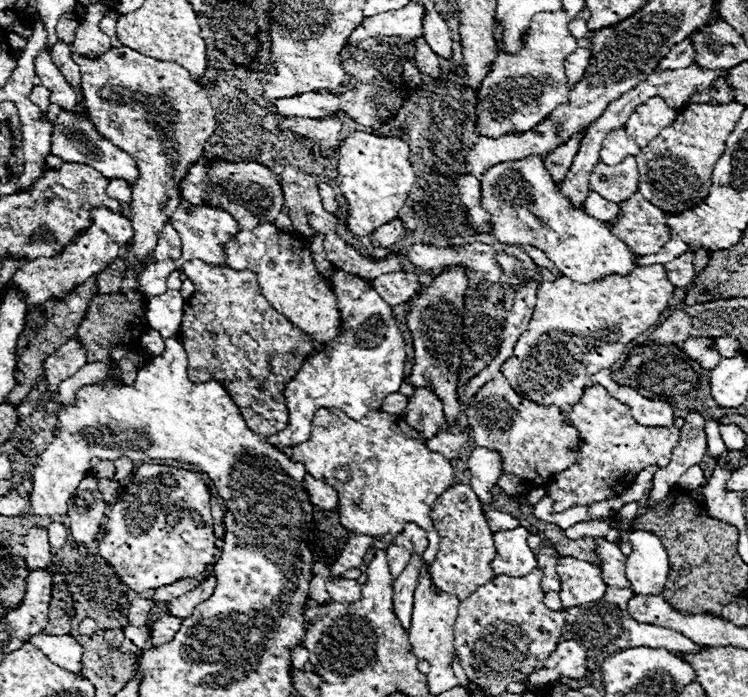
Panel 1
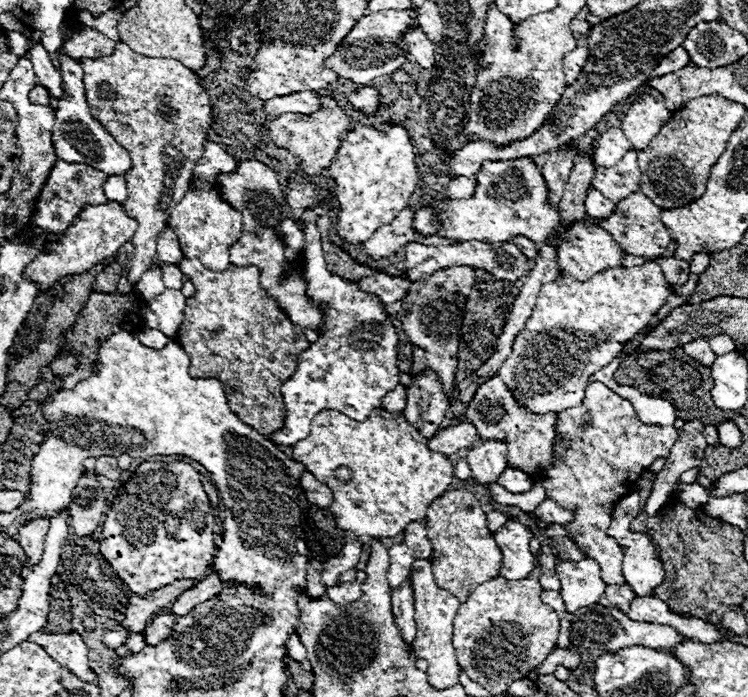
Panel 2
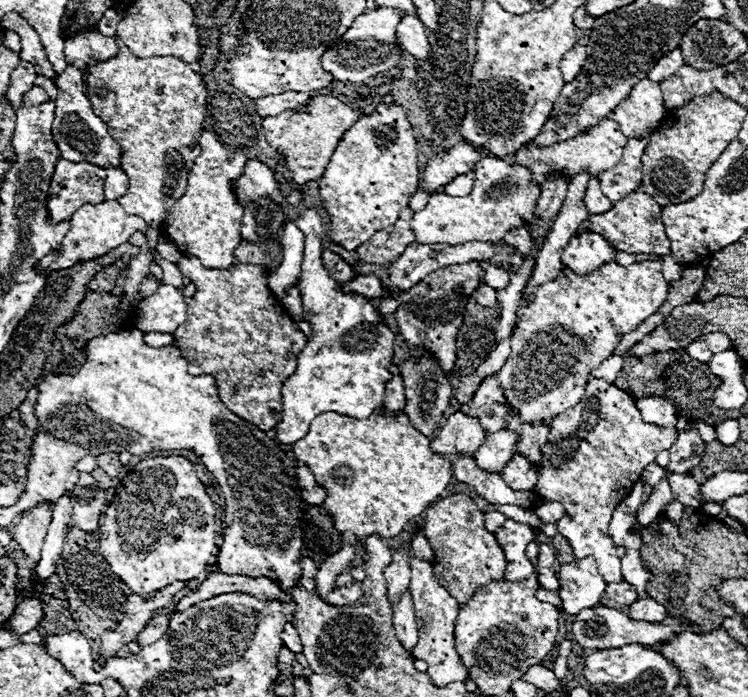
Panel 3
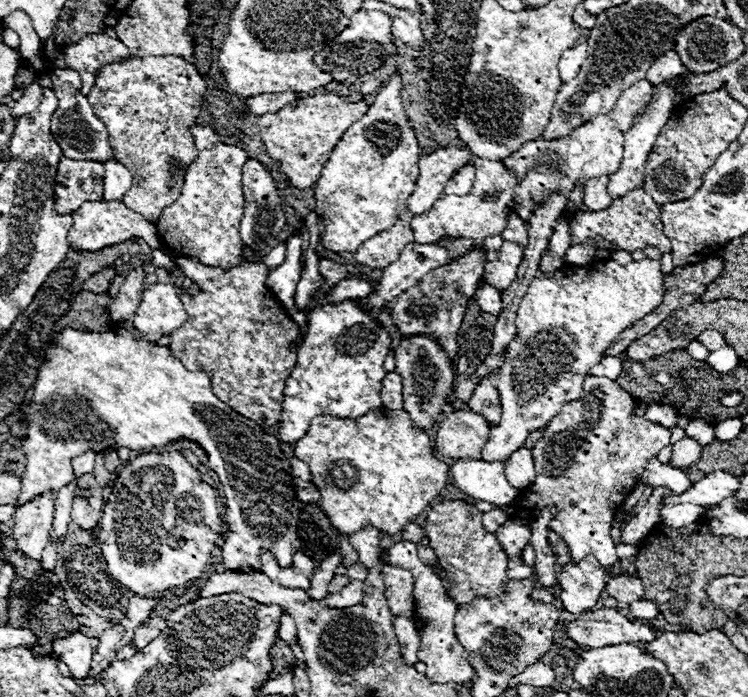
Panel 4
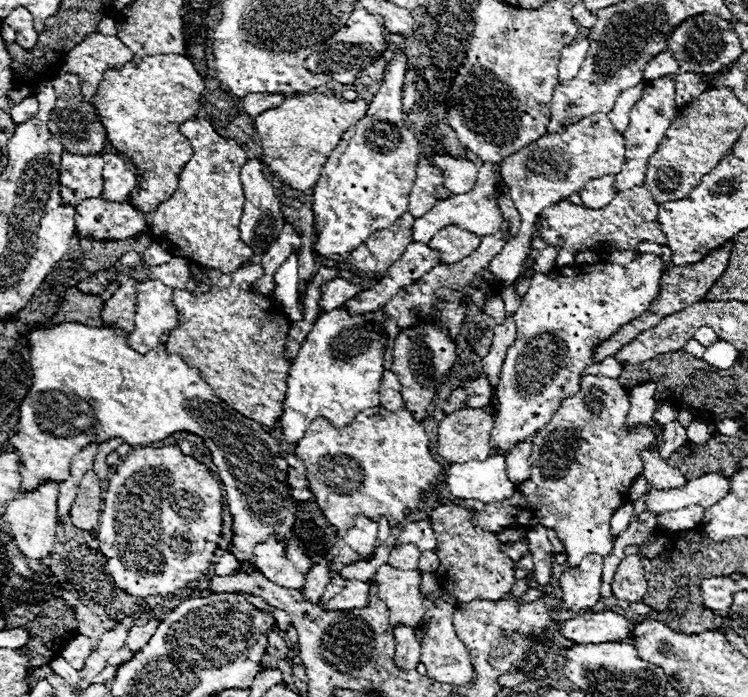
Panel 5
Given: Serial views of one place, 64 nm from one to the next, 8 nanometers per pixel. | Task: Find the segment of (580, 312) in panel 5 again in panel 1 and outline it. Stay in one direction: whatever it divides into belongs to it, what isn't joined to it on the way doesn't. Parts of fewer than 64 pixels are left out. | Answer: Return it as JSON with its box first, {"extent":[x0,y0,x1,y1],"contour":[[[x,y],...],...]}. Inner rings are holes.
{"extent":[466,264,674,504],"contour":[[[662,264],[640,266],[626,276],[608,274],[606,278],[588,284],[572,282],[568,276],[562,276],[554,282],[544,282],[538,290],[534,316],[518,338],[514,354],[502,364],[500,372],[504,374],[508,384],[512,384],[512,388],[526,400],[542,406],[556,406],[560,410],[568,410],[568,406],[574,406],[582,400],[584,388],[588,386],[588,378],[594,372],[602,368],[612,368],[614,362],[624,354],[626,344],[660,320],[660,314],[666,310],[666,304],[672,294],[674,286],[668,282]],[[476,446],[466,460],[468,470],[472,472],[470,486],[482,500],[482,504],[492,502],[492,488],[502,474],[502,456],[490,448]]]}

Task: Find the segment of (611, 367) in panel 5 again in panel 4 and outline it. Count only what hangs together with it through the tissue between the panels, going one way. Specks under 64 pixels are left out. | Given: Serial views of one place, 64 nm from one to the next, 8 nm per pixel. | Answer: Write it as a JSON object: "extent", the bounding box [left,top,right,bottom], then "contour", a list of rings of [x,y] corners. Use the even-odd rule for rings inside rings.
{"extent":[590,356,622,380],"contour":[[[604,356],[600,360],[600,364],[596,364],[594,368],[590,368],[590,374],[594,376],[606,376],[610,380],[616,380],[622,372],[622,360],[618,356]]]}

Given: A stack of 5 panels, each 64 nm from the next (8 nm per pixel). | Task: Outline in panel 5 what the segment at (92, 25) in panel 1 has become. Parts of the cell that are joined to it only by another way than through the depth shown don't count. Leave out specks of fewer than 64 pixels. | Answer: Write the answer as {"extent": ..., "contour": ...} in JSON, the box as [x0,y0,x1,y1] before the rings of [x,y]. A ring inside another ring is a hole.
{"extent":[62,34,134,102],"contour":[[[90,34],[78,46],[74,46],[66,56],[62,70],[76,74],[80,78],[82,96],[90,102],[102,82],[106,70],[122,68],[134,58],[134,52],[118,40],[118,36]]]}

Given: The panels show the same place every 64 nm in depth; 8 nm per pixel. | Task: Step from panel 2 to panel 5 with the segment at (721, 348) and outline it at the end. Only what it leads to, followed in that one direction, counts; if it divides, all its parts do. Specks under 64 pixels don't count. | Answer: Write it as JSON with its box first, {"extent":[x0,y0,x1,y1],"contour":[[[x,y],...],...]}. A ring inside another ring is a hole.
{"extent":[694,326,718,346],"contour":[[[702,326],[702,328],[698,328],[698,330],[696,330],[694,340],[698,340],[702,346],[710,346],[710,344],[714,344],[714,342],[718,340],[718,334],[716,334],[712,328]]]}

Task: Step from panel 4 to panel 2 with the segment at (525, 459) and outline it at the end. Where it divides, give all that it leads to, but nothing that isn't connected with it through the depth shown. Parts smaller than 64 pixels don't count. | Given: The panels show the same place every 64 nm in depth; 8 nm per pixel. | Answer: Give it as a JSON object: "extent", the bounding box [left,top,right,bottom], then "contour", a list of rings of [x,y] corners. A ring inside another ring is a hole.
{"extent":[498,466,536,492],"contour":[[[510,466],[502,472],[502,476],[498,480],[510,492],[526,492],[526,490],[530,490],[536,484],[534,476],[522,472],[518,468],[510,468]]]}

